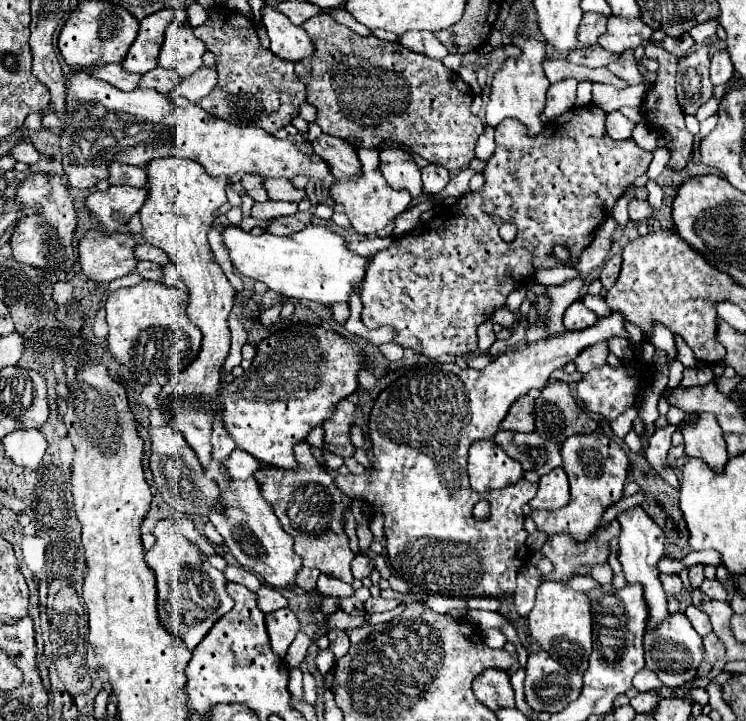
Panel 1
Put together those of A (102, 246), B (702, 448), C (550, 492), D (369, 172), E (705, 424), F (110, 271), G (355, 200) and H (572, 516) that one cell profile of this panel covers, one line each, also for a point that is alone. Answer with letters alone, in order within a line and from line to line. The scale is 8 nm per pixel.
A F
B E
C
D G
H

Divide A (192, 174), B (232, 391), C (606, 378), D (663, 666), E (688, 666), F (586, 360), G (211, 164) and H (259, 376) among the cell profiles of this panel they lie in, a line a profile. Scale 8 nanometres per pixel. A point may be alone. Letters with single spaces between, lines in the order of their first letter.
A
B H
C
D E
F
G

